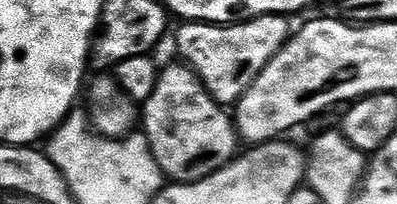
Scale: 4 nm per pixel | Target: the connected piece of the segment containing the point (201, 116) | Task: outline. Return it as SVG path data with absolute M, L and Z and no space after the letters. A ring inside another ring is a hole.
M176 62L160 68L155 93L143 104L143 134L166 180L198 183L232 161L239 151L239 136L230 112L228 115L228 110L210 97L192 67Z

